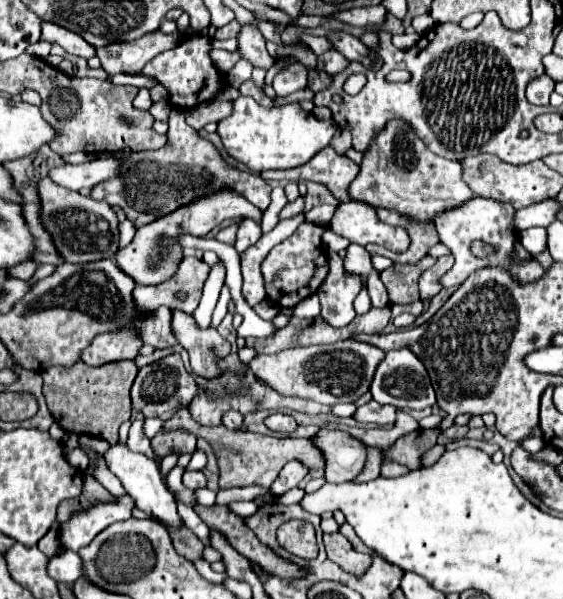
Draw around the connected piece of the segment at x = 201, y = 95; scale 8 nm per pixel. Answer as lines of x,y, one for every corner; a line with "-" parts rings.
187,35
187,37
183,37
183,41
177,47
153,57
141,73
155,77
159,83
163,83
169,89
169,103
173,107
193,109
195,105
213,99
223,89
221,73
213,67
213,61
209,57
209,49
211,49
211,45
209,45
207,37

